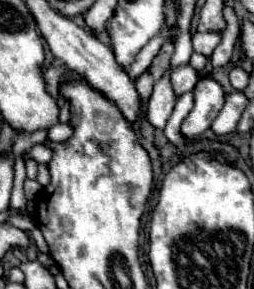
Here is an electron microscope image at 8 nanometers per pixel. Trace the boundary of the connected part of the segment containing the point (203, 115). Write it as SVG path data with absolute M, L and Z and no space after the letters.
M203 78L201 82L197 82L193 92L195 92L195 106L181 124L181 134L187 138L201 136L211 126L211 122L225 104L223 86L213 78Z

